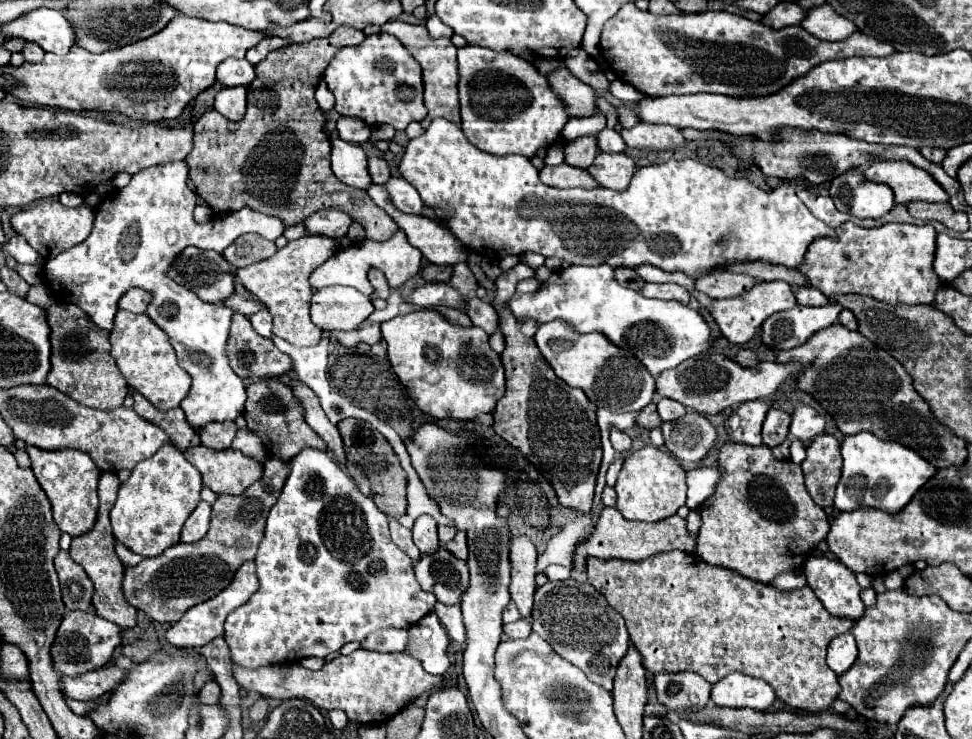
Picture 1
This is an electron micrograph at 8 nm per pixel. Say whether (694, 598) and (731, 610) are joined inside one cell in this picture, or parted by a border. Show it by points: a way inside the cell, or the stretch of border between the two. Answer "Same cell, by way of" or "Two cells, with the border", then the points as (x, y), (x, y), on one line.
Same cell, by way of (711, 604)

